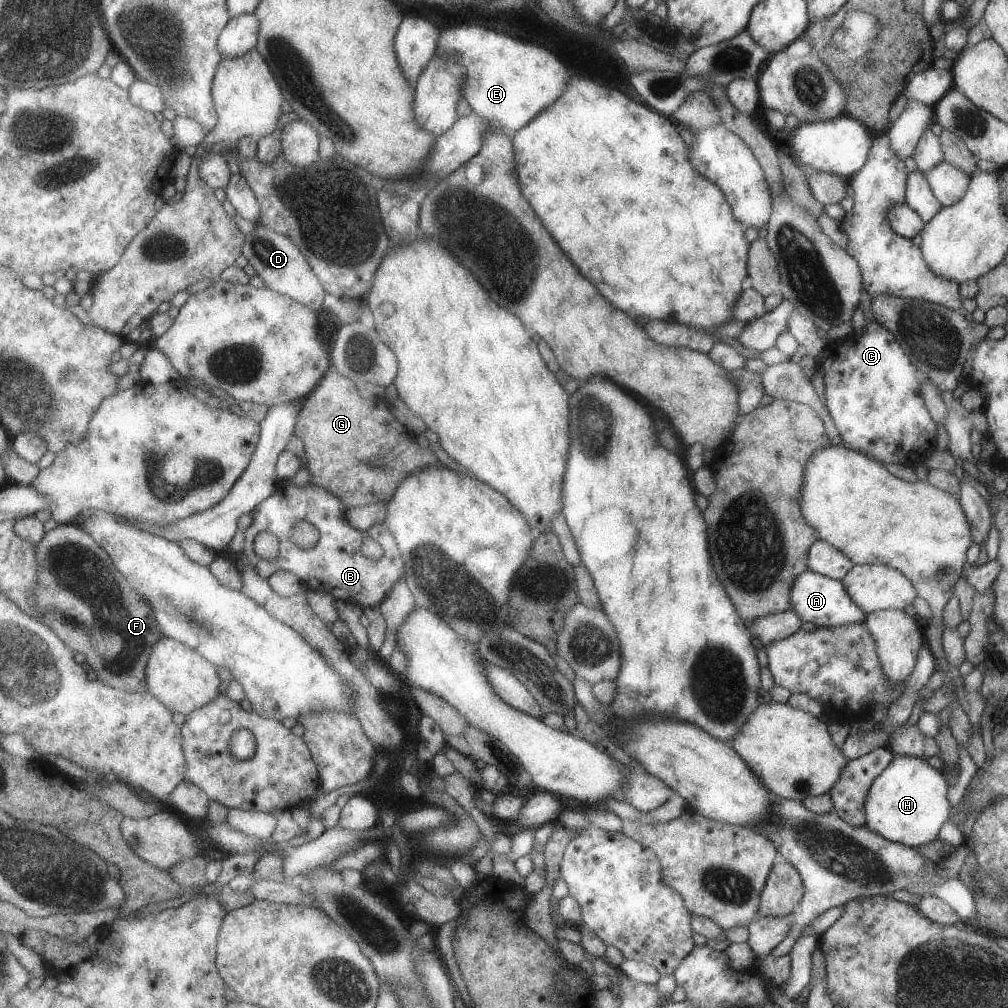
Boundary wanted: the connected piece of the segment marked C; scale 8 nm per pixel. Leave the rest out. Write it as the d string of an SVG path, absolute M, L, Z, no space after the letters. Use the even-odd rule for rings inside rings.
M868 322L860 336L852 334L846 338L834 353L827 353L820 360L820 371L824 373L826 386L826 406L839 430L842 445L860 451L872 458L905 466L917 466L924 463L930 452L936 448L936 422L930 416L921 393L923 376L897 338L882 325Z

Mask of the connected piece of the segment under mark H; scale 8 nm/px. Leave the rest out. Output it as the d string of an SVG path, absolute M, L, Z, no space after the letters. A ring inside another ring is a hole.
M894 755L890 764L874 779L869 788L865 802L865 825L892 842L902 843L912 848L937 840L938 832L944 823L950 820L951 806L946 795L948 787L943 770L932 767L928 759Z

